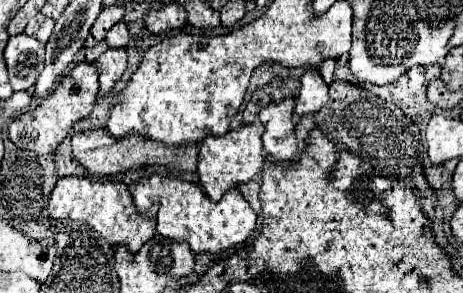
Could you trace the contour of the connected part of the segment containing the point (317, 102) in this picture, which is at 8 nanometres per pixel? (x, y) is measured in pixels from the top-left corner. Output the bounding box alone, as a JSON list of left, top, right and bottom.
[296,68,328,114]

